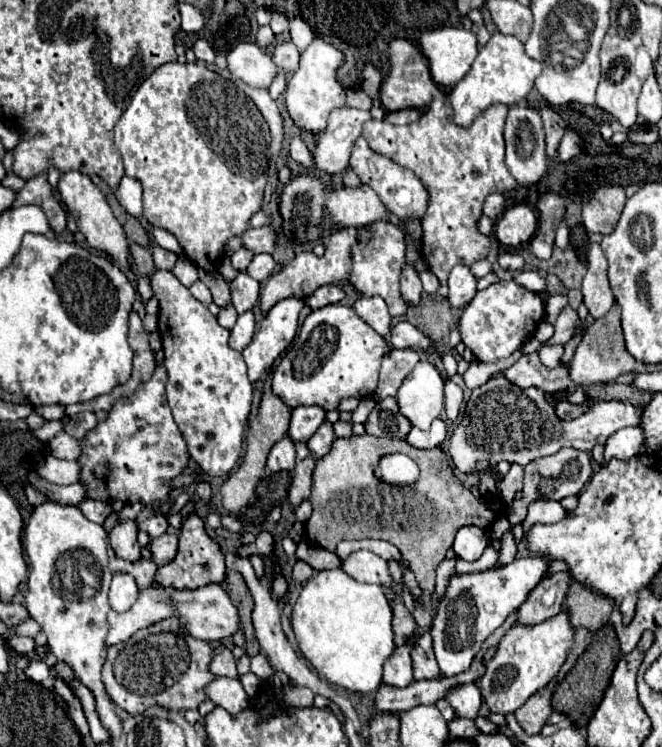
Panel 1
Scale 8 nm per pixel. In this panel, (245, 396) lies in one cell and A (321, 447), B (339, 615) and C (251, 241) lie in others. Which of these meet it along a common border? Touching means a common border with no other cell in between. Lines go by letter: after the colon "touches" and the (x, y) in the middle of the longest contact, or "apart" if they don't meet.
A: apart
B: apart
C: apart

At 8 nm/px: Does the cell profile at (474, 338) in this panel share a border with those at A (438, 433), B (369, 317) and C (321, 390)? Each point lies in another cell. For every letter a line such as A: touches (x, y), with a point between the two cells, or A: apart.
A: apart
B: apart
C: apart

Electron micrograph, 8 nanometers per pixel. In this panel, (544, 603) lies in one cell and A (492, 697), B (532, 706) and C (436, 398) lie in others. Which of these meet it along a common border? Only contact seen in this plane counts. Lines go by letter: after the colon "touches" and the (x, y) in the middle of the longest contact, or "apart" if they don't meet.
A: touches (540, 622)
B: apart
C: apart

